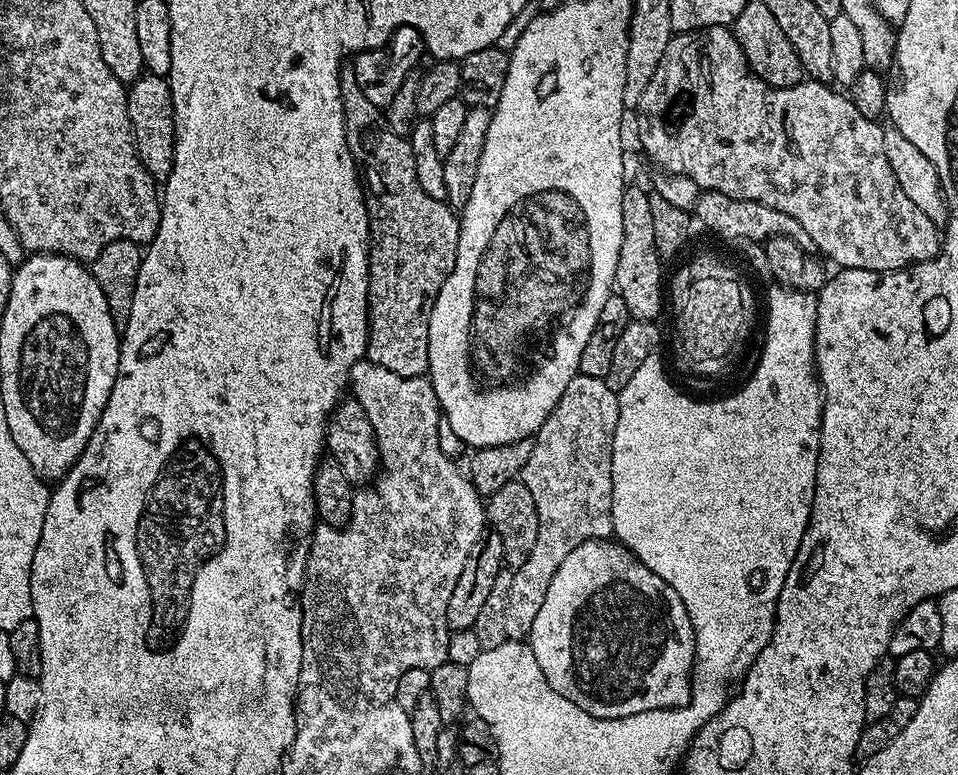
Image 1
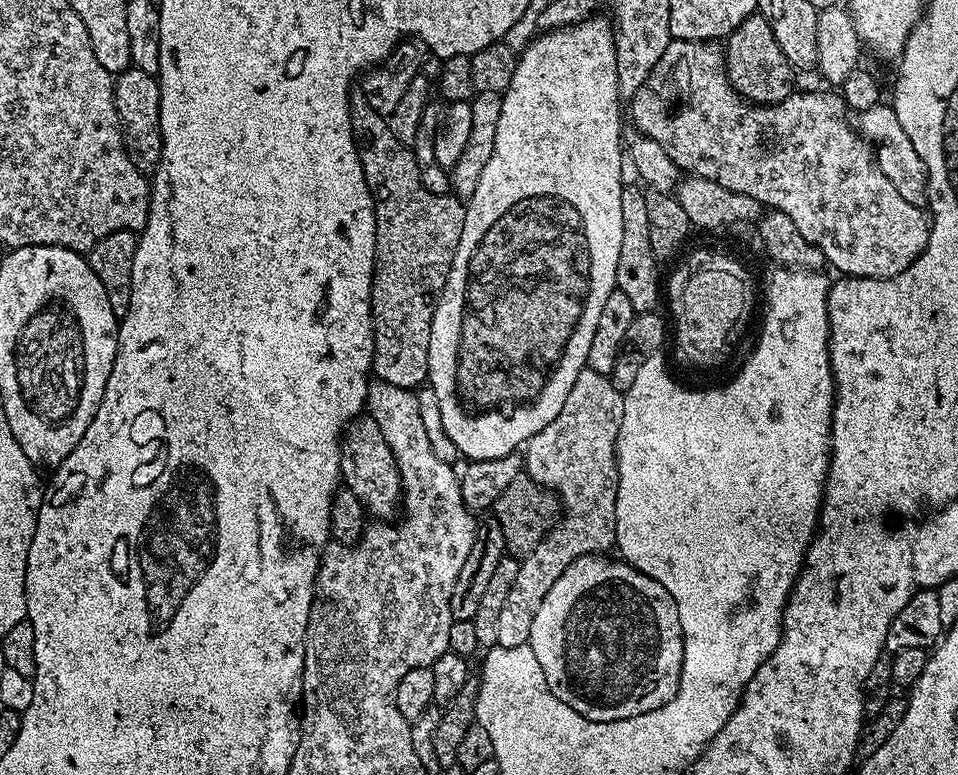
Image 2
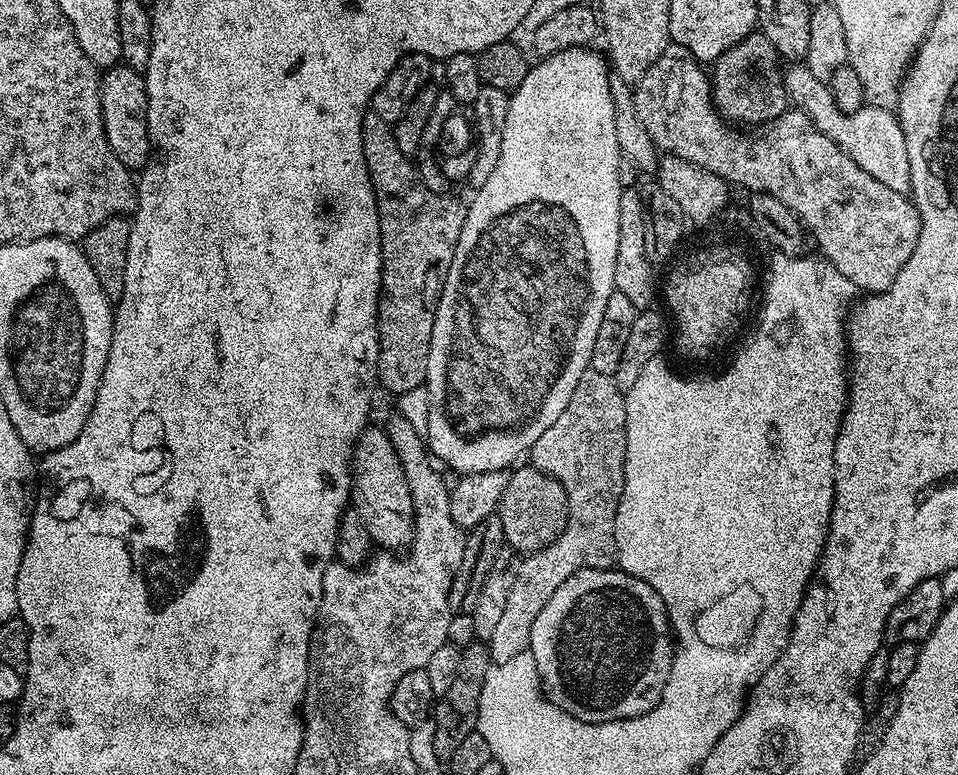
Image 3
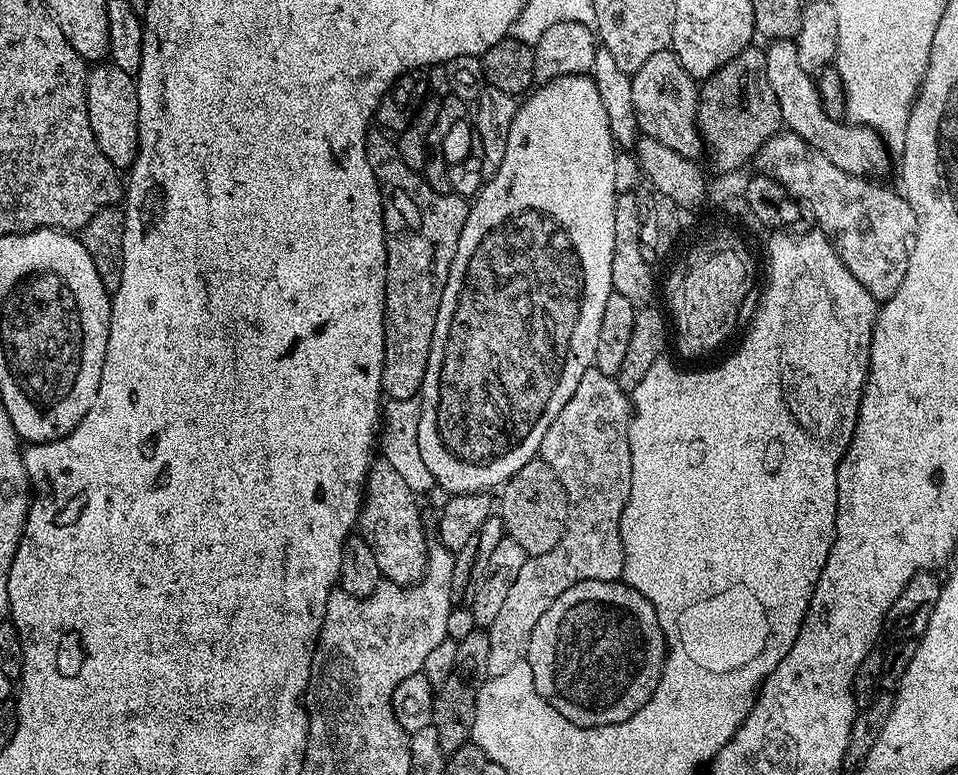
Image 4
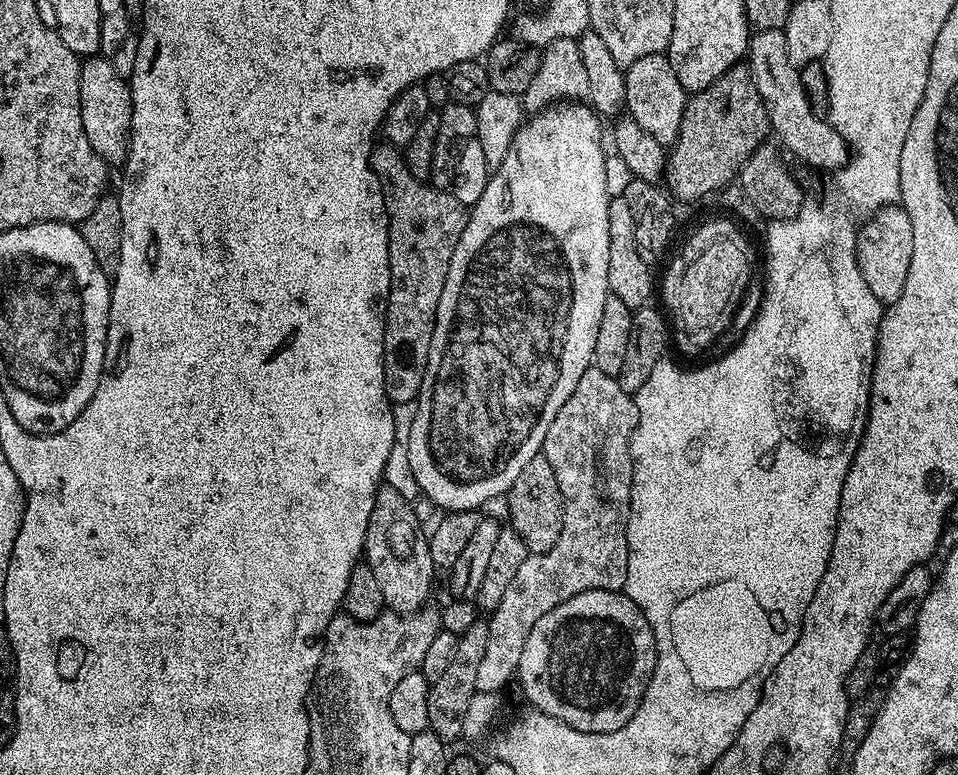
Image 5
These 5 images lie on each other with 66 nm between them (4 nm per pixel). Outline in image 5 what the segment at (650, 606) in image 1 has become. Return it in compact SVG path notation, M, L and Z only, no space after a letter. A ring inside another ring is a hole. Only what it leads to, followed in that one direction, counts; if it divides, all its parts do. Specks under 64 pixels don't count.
M586 590L566 598L550 614L542 614L522 646L522 658L518 658L515 679L531 707L548 716L556 716L574 730L583 732L613 732L630 718L642 702L656 665L656 639L650 622L646 622L643 610L623 591Z

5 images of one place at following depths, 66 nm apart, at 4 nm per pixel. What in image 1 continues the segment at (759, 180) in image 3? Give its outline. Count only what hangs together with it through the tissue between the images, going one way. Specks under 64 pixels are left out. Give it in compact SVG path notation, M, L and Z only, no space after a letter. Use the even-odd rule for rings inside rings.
M719 24L709 28L700 28L697 32L681 32L669 44L662 62L658 62L658 70L654 70L654 78L650 78L649 85L642 92L642 98L634 110L636 116L636 132L640 135L639 147L643 155L648 156L667 175L685 176L690 178L706 192L726 194L731 200L745 200L746 202L762 202L762 206L774 206L774 210L782 210L782 214L790 214L806 234L810 234L812 247L821 257L830 259L840 268L857 268L867 272L896 272L900 268L911 268L914 264L921 264L933 260L940 252L942 243L941 229L898 186L898 178L890 166L884 153L885 129L875 120L864 118L855 108L854 102L847 96L839 96L835 87L827 83L805 79L803 84L793 88L770 88L765 80L752 73L746 54L738 42L731 27Z

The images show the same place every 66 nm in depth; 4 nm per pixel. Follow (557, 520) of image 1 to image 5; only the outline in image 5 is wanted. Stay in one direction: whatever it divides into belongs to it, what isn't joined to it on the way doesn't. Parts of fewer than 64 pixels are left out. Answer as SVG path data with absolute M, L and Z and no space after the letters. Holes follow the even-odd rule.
M594 366L588 368L582 378L578 378L578 386L574 386L574 394L566 398L566 406L554 414L554 422L550 422L550 430L546 430L542 455L550 466L554 466L554 478L558 478L558 486L562 490L562 534L558 534L558 542L554 542L550 550L529 554L526 562L518 566L514 582L506 586L502 602L498 602L491 612L487 621L489 637L486 654L478 667L477 692L496 694L499 688L513 681L518 658L522 658L522 646L526 646L526 638L530 638L530 630L534 630L534 622L538 622L542 614L550 614L554 606L586 590L601 588L619 592L623 589L628 561L628 516L632 512L632 436L636 432L637 422L635 399L622 390L617 377L602 374L602 370Z

